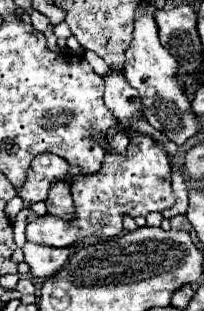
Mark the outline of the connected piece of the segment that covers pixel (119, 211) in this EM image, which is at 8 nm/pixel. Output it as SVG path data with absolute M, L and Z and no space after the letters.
M91 133L91 137L101 143L101 147L105 149L105 161L101 171L87 176L79 177L71 183L70 191L75 209L75 221L65 221L61 217L53 217L53 215L41 215L35 221L31 221L27 225L27 241L31 243L39 243L39 245L51 245L51 247L73 247L77 245L81 239L91 237L91 235L101 235L105 239L113 239L119 237L123 233L123 217L131 215L131 217L147 217L153 211L165 211L169 207L173 207L175 203L175 195L171 189L171 165L169 165L169 157L165 153L165 149L149 135L133 135L131 143L125 151L125 155L121 153L113 153L111 145L107 143L107 139L101 133Z

